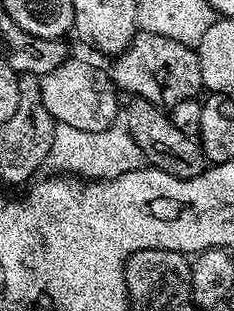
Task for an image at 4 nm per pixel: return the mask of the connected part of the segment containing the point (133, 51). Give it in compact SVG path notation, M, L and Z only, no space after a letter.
M139 31L130 45L113 57L112 64L109 74L115 88L127 97L147 100L166 110L176 102L195 99L203 91L197 51L191 45L172 42L172 38L160 38L160 34Z

